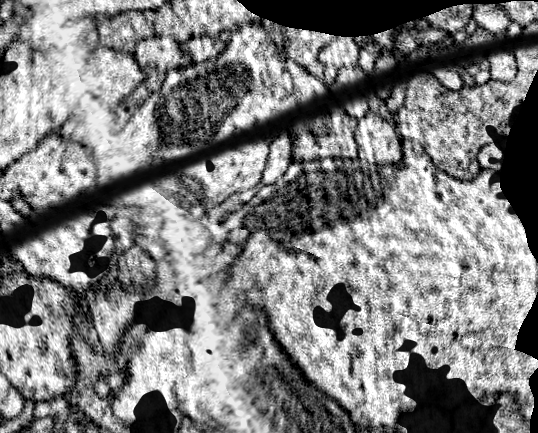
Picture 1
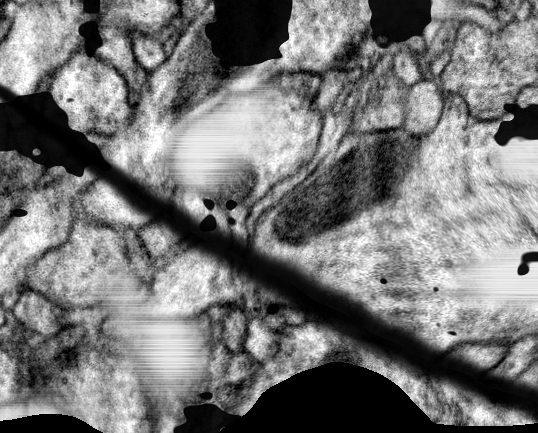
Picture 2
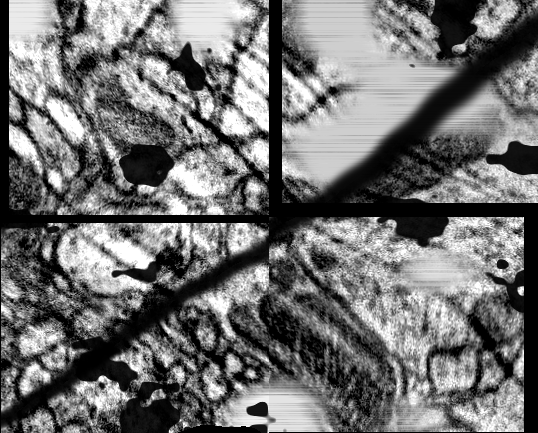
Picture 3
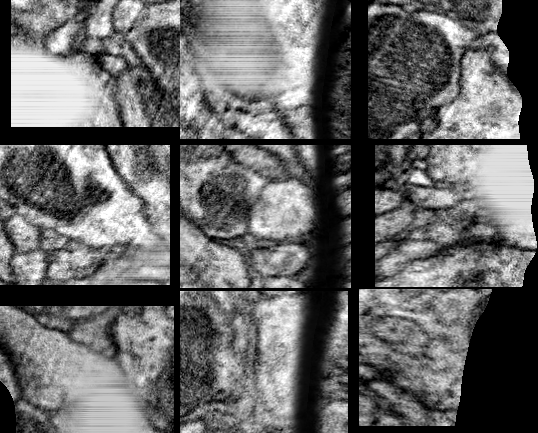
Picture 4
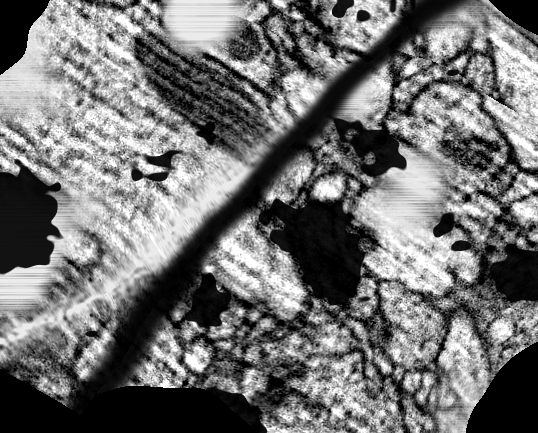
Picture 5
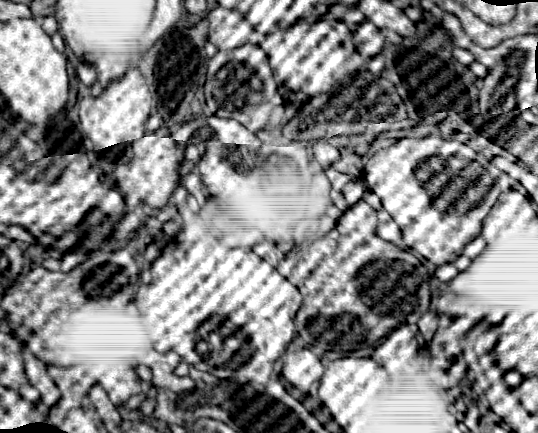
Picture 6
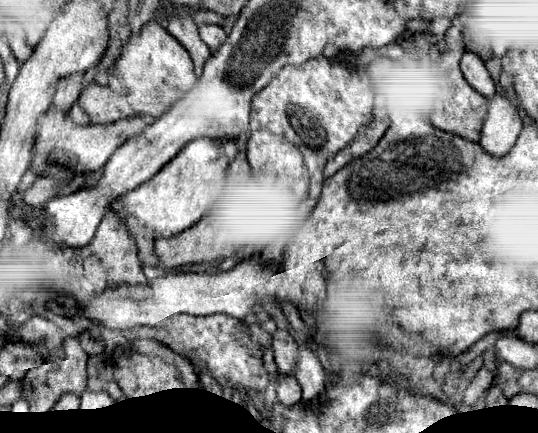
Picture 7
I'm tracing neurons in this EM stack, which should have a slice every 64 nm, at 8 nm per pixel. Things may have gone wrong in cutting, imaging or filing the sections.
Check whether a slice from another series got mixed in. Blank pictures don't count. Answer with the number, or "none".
6

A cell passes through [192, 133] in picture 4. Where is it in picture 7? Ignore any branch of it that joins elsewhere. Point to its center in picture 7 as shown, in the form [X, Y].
[459, 110]

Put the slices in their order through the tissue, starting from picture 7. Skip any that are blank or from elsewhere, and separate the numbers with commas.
7, 2, 1, 5, 3, 4

